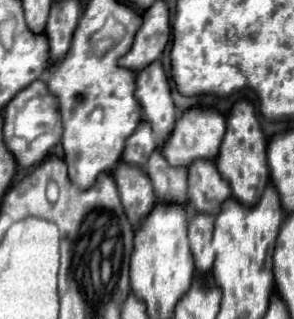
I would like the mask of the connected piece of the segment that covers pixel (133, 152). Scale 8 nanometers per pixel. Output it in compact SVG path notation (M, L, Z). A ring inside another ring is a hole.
M139 123L135 133L127 139L127 145L125 145L121 161L129 163L129 165L143 165L145 159L149 159L149 155L155 149L157 147L153 143L153 135L151 135L149 127L145 127L145 123Z

